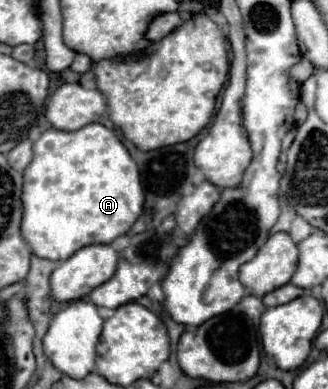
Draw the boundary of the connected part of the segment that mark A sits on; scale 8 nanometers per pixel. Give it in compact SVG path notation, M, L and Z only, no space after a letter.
M87 124L83 126L81 130L75 130L75 132L63 132L63 130L55 130L55 128L49 128L45 130L39 140L33 144L33 160L31 164L27 166L27 170L23 172L23 222L21 222L21 234L25 238L25 242L31 246L33 254L39 256L39 258L45 258L45 260L67 260L71 254L75 254L77 250L81 250L83 246L91 246L91 244L111 244L115 238L127 234L131 230L131 226L135 224L135 220L139 218L139 214L143 212L143 206L145 202L145 193L141 184L141 178L139 178L139 168L137 168L137 162L129 156L127 148L123 146L123 142L115 136L113 130L105 128L103 124Z

